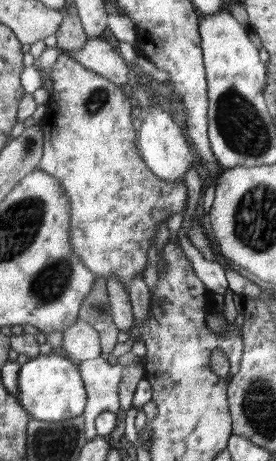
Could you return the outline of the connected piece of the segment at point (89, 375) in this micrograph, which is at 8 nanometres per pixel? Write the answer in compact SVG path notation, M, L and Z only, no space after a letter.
M97 357L77 363L86 389L87 403L82 413L87 440L98 435L95 420L103 412L117 413L120 409L118 387L124 367Z

